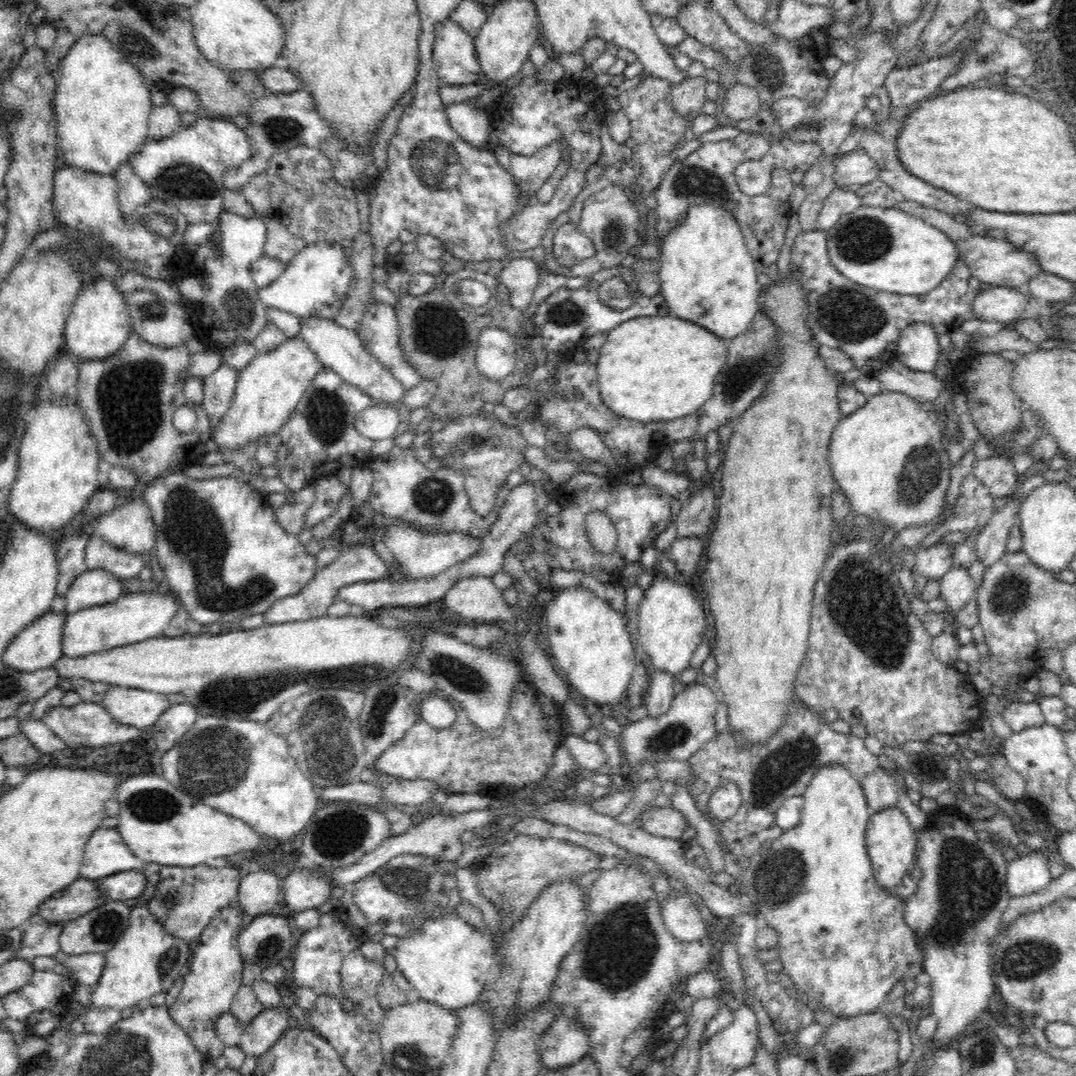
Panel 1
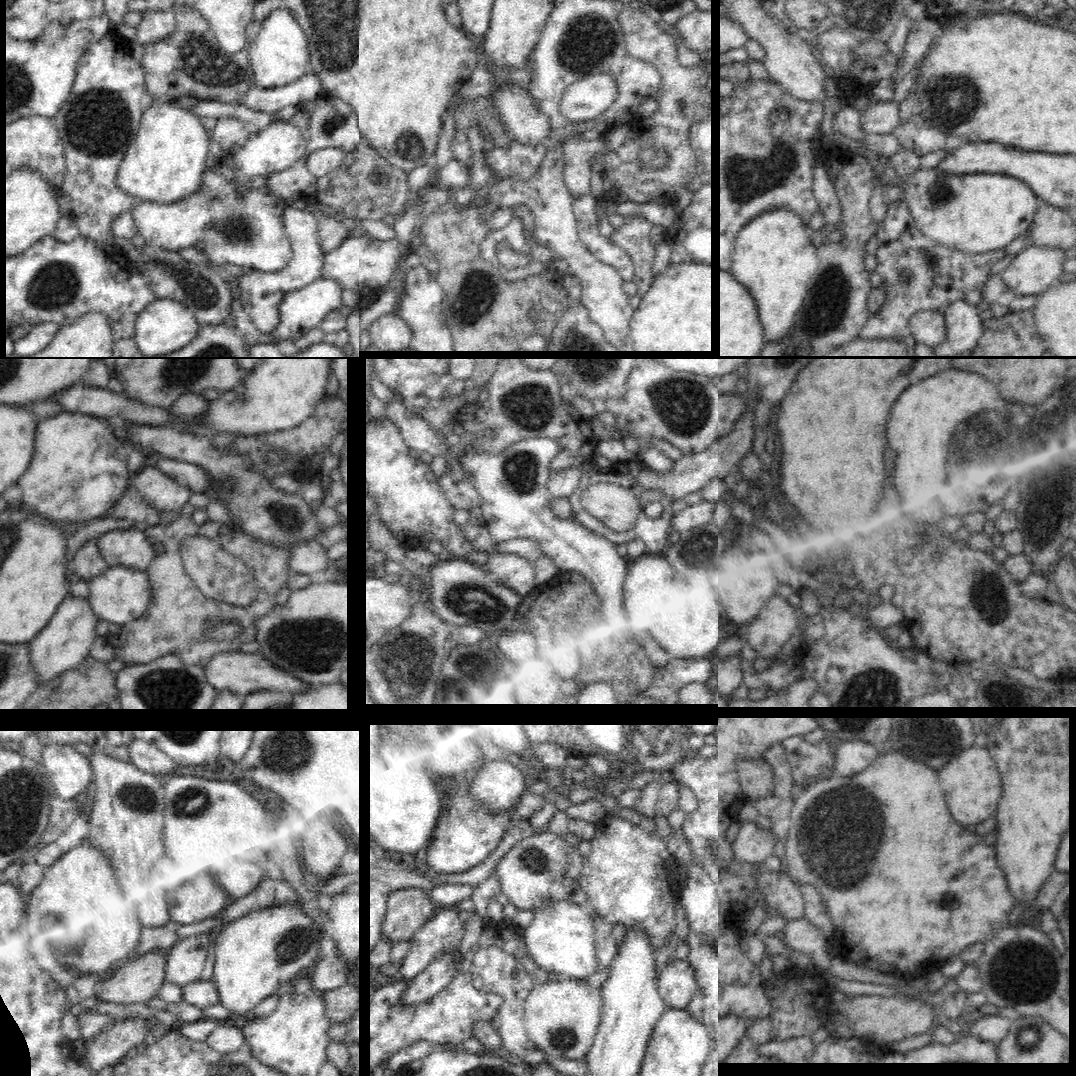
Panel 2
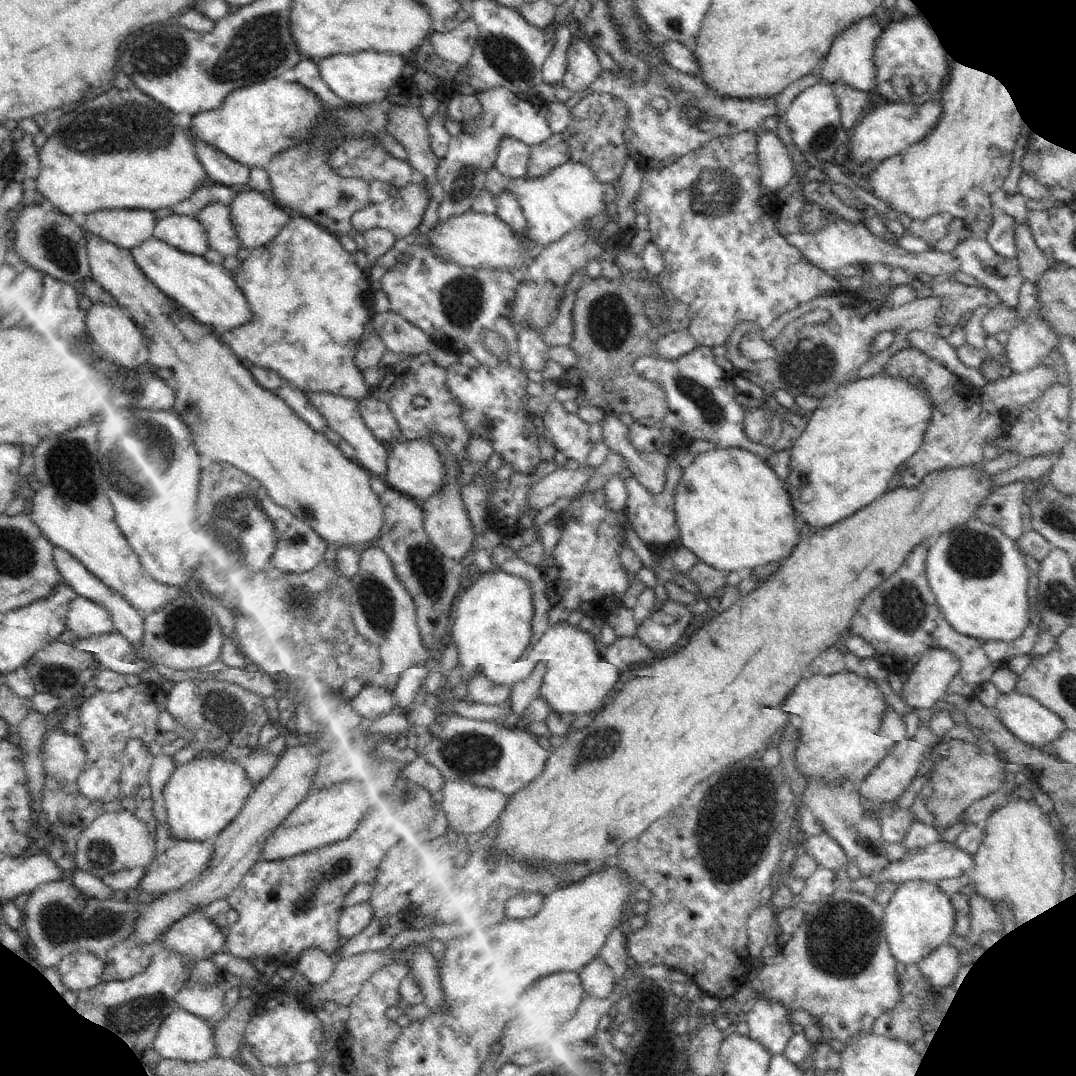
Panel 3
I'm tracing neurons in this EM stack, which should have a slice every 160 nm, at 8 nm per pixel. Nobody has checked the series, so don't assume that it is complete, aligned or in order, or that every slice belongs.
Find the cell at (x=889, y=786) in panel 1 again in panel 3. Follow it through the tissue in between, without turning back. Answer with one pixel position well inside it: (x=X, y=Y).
(x=596, y=978)

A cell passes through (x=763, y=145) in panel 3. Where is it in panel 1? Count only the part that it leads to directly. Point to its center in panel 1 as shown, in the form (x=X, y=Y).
(x=469, y=122)

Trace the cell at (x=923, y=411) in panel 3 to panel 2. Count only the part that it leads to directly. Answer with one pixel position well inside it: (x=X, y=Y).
(x=775, y=256)

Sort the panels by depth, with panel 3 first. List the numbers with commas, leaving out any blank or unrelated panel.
3, 1, 2

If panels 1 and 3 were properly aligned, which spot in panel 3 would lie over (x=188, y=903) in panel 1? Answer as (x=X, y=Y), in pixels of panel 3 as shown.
(x=13, y=570)

